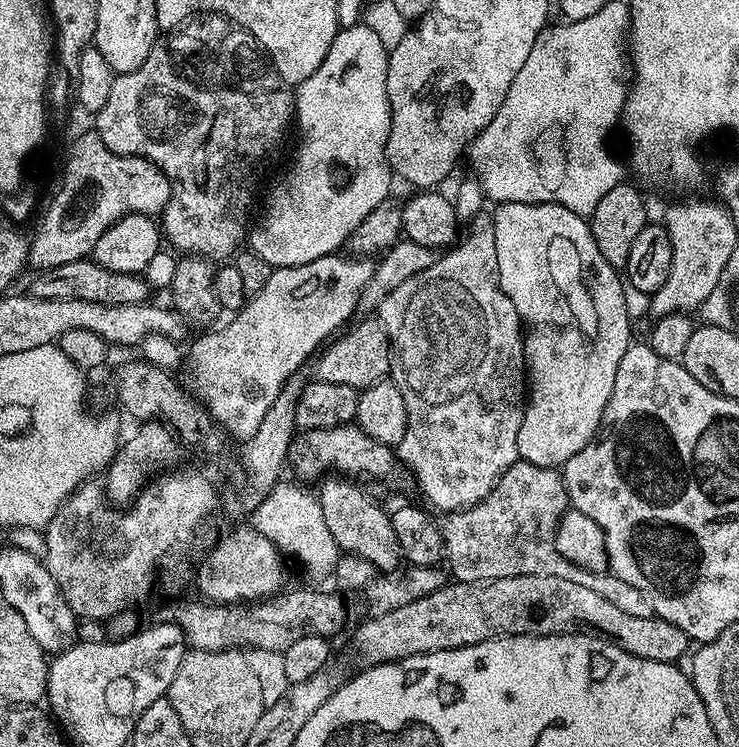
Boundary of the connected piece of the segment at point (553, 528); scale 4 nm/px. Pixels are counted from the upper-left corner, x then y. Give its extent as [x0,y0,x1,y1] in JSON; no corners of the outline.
[440,460,656,618]

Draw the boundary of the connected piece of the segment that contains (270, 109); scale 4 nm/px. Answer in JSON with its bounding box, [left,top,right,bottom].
[94,42,296,258]

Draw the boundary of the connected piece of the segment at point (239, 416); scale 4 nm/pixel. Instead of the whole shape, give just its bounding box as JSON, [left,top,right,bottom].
[186,255,376,442]

